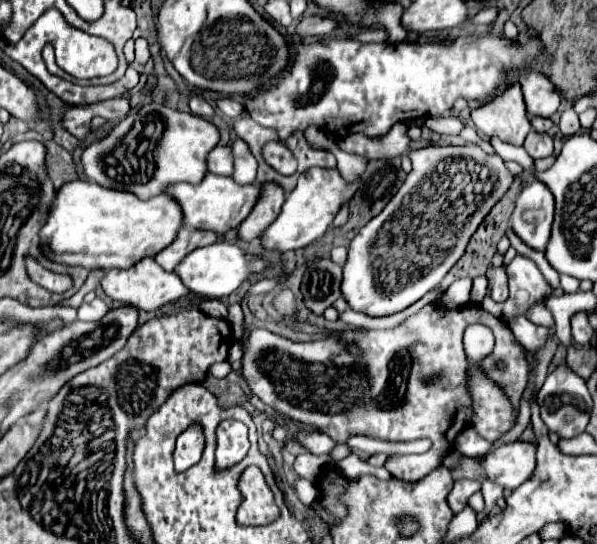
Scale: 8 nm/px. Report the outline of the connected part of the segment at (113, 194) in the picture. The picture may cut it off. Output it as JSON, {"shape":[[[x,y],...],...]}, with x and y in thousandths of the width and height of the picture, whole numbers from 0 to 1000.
{"shape":[[[119,333],[95,351],[92,373],[85,381],[85,395],[79,399],[79,410],[72,414],[69,439],[75,450],[82,450],[85,472],[95,483],[136,487],[136,491],[146,491],[149,498],[159,491],[216,494],[229,480],[243,472],[260,472],[270,458],[286,450],[296,439],[296,428],[303,417],[307,417],[307,384],[280,355],[240,369],[229,358],[219,358],[216,351],[179,347],[152,333]]]}

